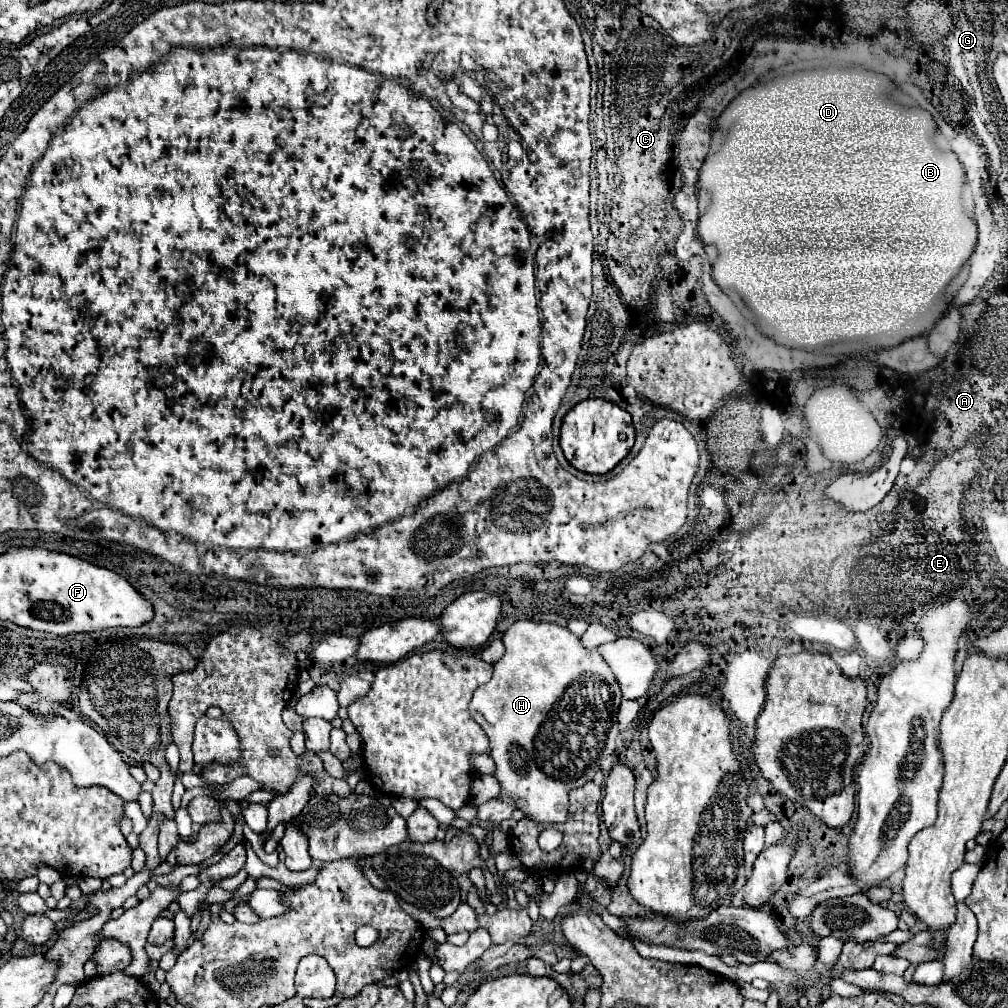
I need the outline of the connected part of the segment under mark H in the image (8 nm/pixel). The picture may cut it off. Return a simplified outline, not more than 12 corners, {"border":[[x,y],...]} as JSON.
{"border":[[515,621],[471,699],[499,799],[565,823],[621,703],[597,649]]}

